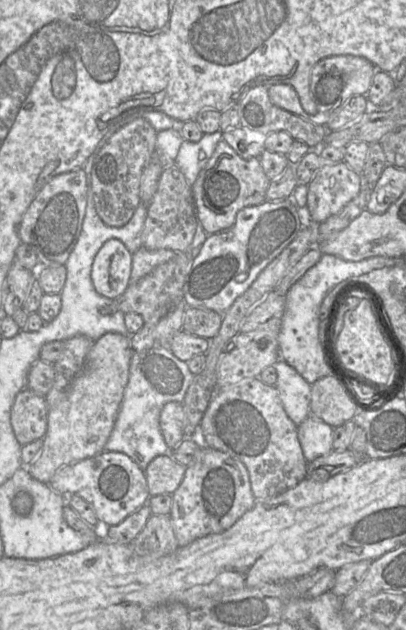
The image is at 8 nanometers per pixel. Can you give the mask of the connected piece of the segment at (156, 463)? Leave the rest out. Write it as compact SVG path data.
M173 450L154 458L145 470L150 496L174 493L185 472L186 466L174 459Z

